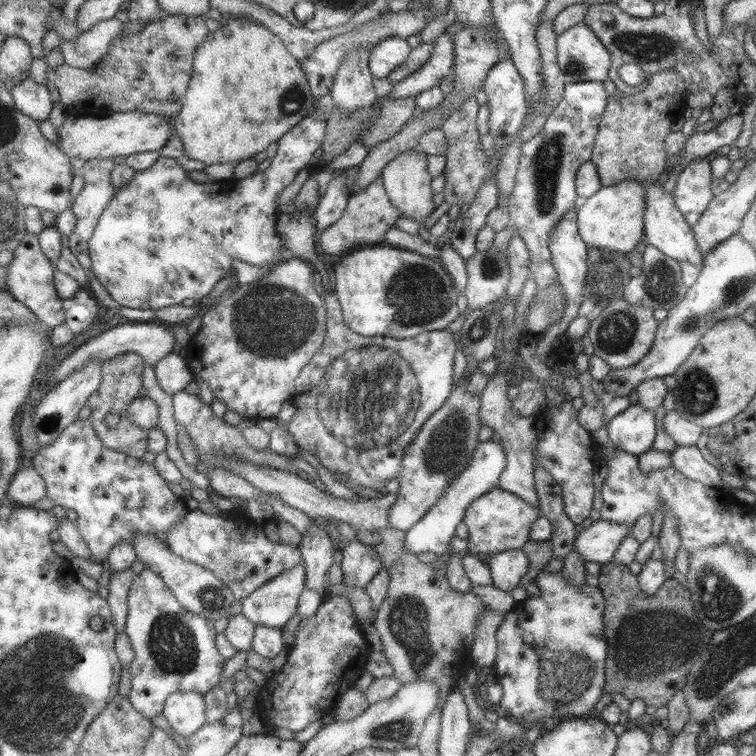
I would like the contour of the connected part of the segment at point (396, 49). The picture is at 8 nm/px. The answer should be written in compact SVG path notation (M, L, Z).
M393 36L379 40L370 50L367 64L370 74L375 78L387 78L395 67L405 62L409 53L407 41Z

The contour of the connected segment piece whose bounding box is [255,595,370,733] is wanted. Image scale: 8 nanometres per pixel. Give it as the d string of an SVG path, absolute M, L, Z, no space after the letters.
M322 595L321 604L319 604L319 608L317 608L315 614L313 614L311 618L300 618L297 630L294 632L294 640L287 645L287 651L286 661L282 667L266 678L265 683L257 696L258 703L255 709L256 713L261 718L261 721L266 724L269 731L277 728L286 728L289 729L291 733L295 733L301 732L309 723L322 719L323 717L333 713L333 710L335 710L335 707L338 705L339 699L341 699L341 695L343 695L347 689L355 686L356 680L360 674L365 671L364 666L366 663L367 653L370 651L370 646L362 632L362 629L360 628L358 620L355 618L351 604L349 604L349 600L347 600L347 596L337 595L330 597Z

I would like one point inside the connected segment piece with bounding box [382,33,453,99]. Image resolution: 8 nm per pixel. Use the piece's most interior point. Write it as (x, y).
(429, 74)

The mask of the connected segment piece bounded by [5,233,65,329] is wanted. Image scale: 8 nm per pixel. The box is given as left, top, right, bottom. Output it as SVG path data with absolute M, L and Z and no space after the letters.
M25 233L21 242L13 250L13 260L6 268L6 292L20 304L23 304L45 326L53 328L64 324L65 312L62 308L62 299L54 288L53 262L49 261L40 250L38 239Z

